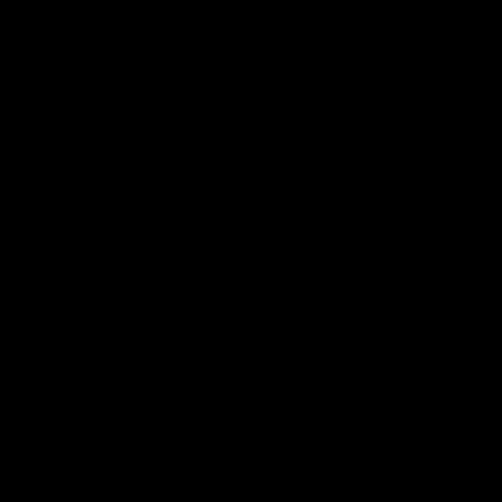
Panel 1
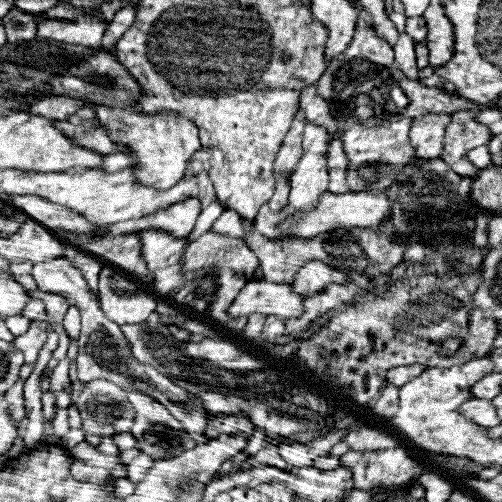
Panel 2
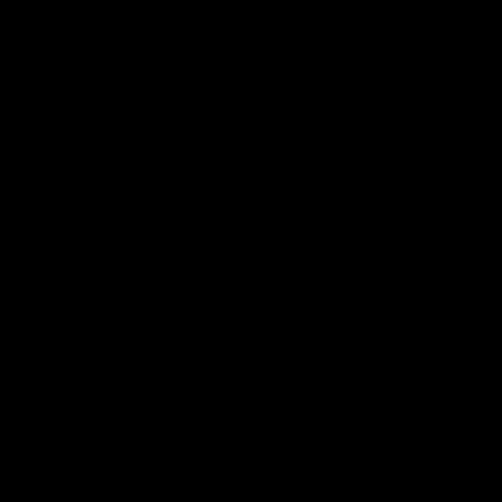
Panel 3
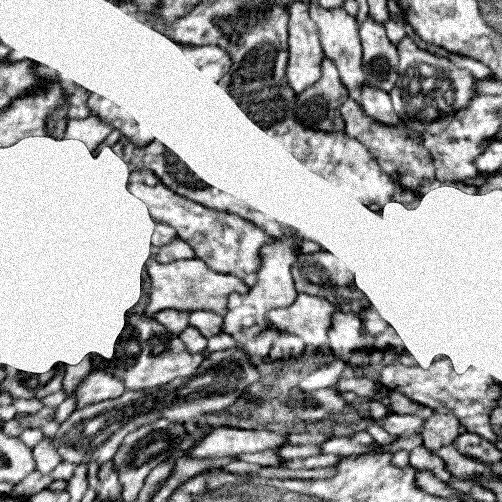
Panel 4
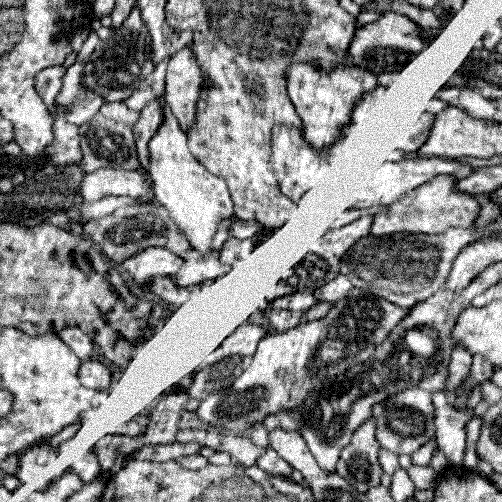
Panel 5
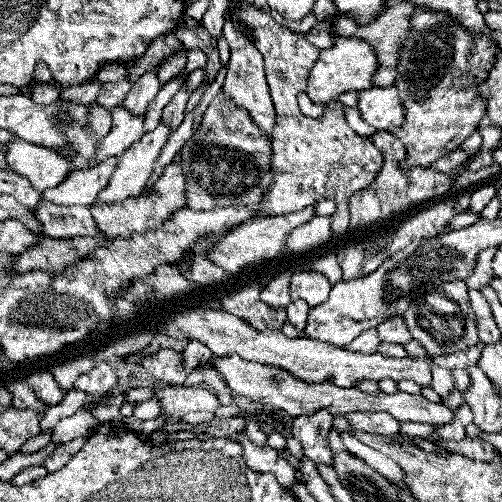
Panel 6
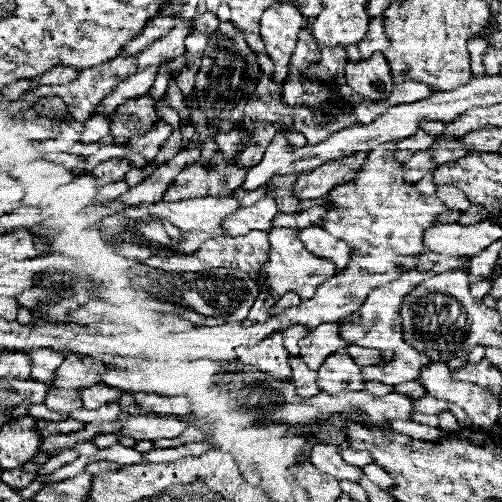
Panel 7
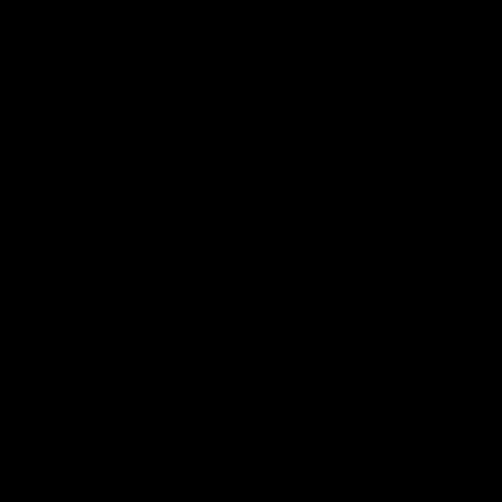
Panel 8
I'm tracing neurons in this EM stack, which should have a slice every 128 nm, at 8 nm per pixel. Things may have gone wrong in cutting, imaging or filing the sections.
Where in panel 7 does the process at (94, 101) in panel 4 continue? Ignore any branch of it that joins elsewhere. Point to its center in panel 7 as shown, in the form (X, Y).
(342, 23)

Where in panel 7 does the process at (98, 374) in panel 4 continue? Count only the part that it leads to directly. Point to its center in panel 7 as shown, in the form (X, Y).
(336, 375)

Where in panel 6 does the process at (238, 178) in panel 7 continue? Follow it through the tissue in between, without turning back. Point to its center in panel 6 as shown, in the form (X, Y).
(115, 221)

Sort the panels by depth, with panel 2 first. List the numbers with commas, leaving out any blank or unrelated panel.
2, 5, 4, 6, 7

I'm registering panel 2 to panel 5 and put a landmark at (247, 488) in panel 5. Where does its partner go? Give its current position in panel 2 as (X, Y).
(282, 490)

